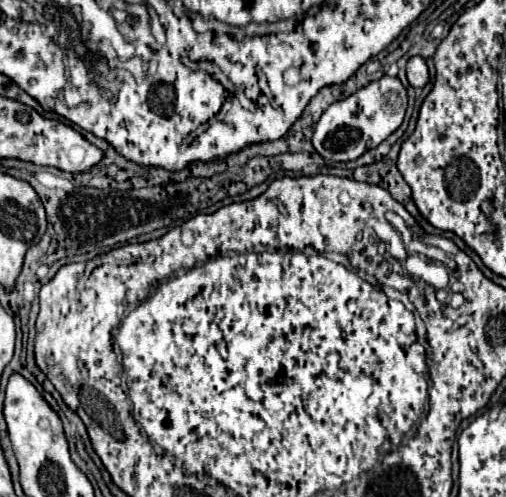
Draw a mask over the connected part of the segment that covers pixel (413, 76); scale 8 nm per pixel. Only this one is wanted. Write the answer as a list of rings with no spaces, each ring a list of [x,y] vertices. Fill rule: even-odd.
[[[412,57],[406,67],[406,75],[412,87],[424,87],[428,83],[428,67],[422,57]]]

